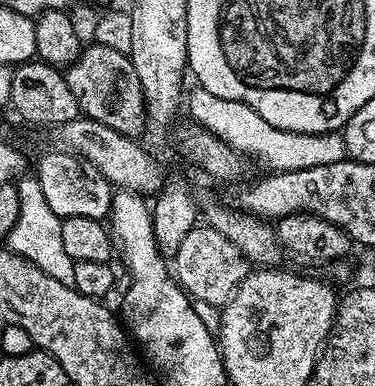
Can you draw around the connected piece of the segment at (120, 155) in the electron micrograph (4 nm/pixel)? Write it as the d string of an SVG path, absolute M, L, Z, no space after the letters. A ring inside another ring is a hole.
M86 116L69 120L64 126L58 127L57 134L68 151L95 165L112 187L131 190L144 196L154 196L163 189L165 173L163 174L162 168L146 154L148 151L142 145L138 146L140 143L136 139L126 138L121 132Z

